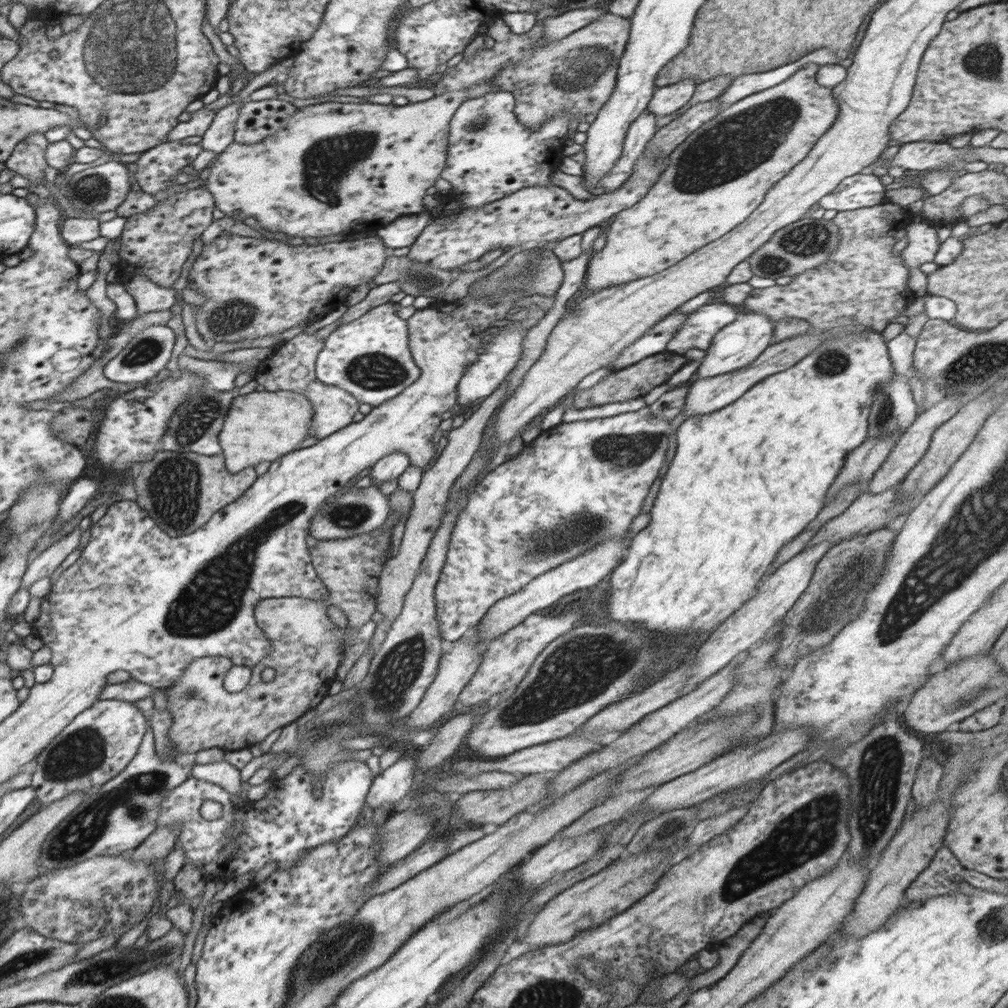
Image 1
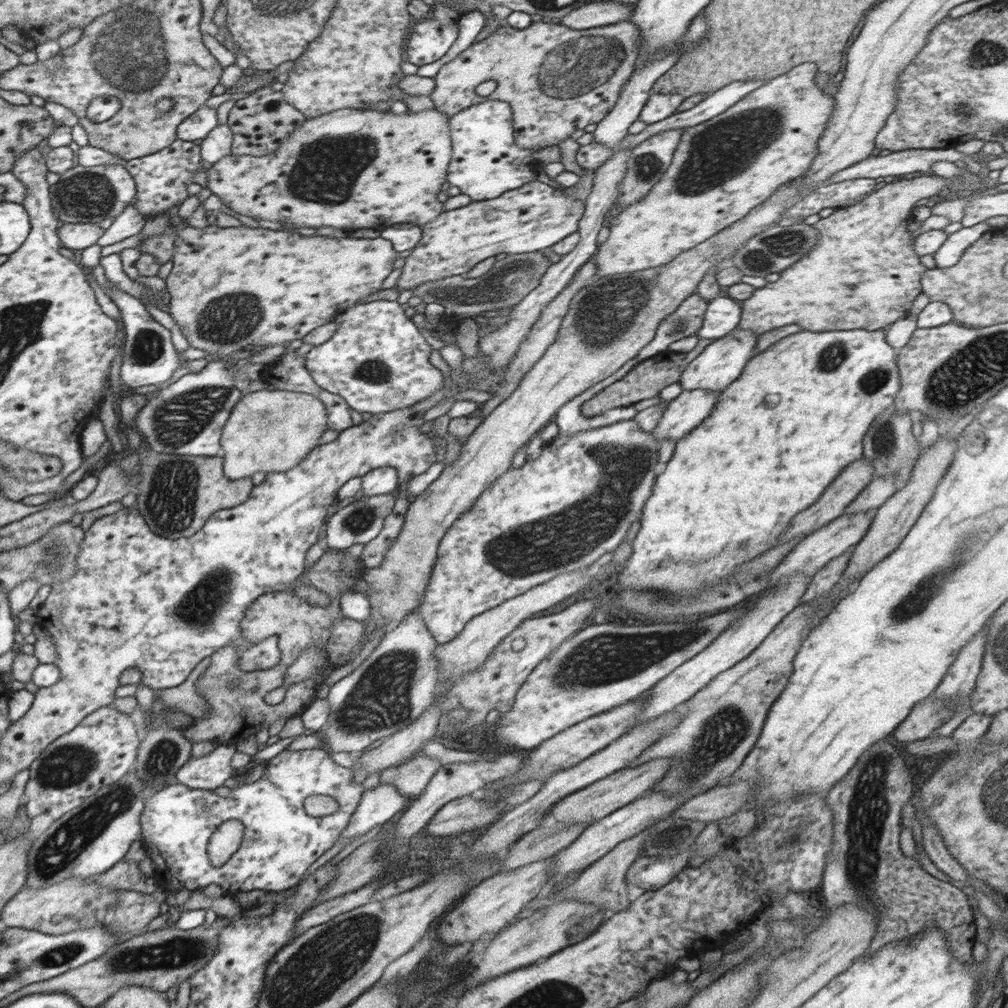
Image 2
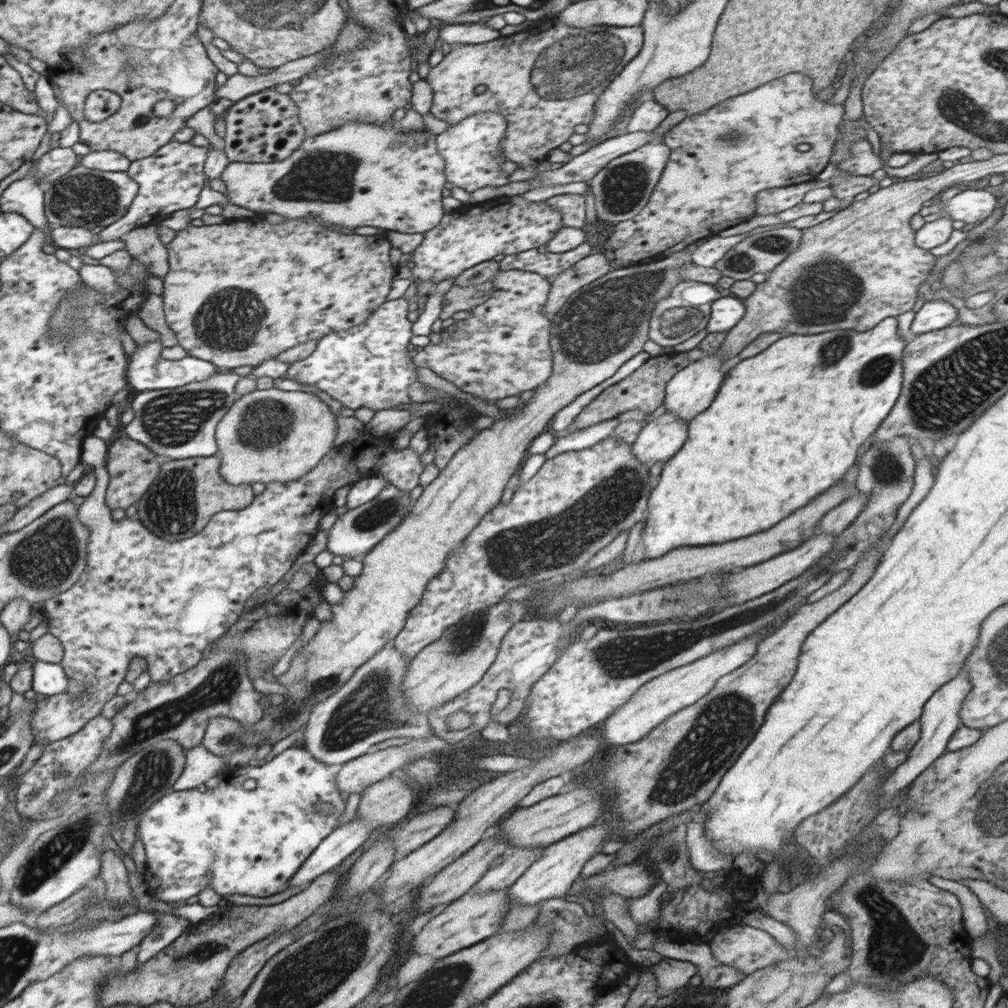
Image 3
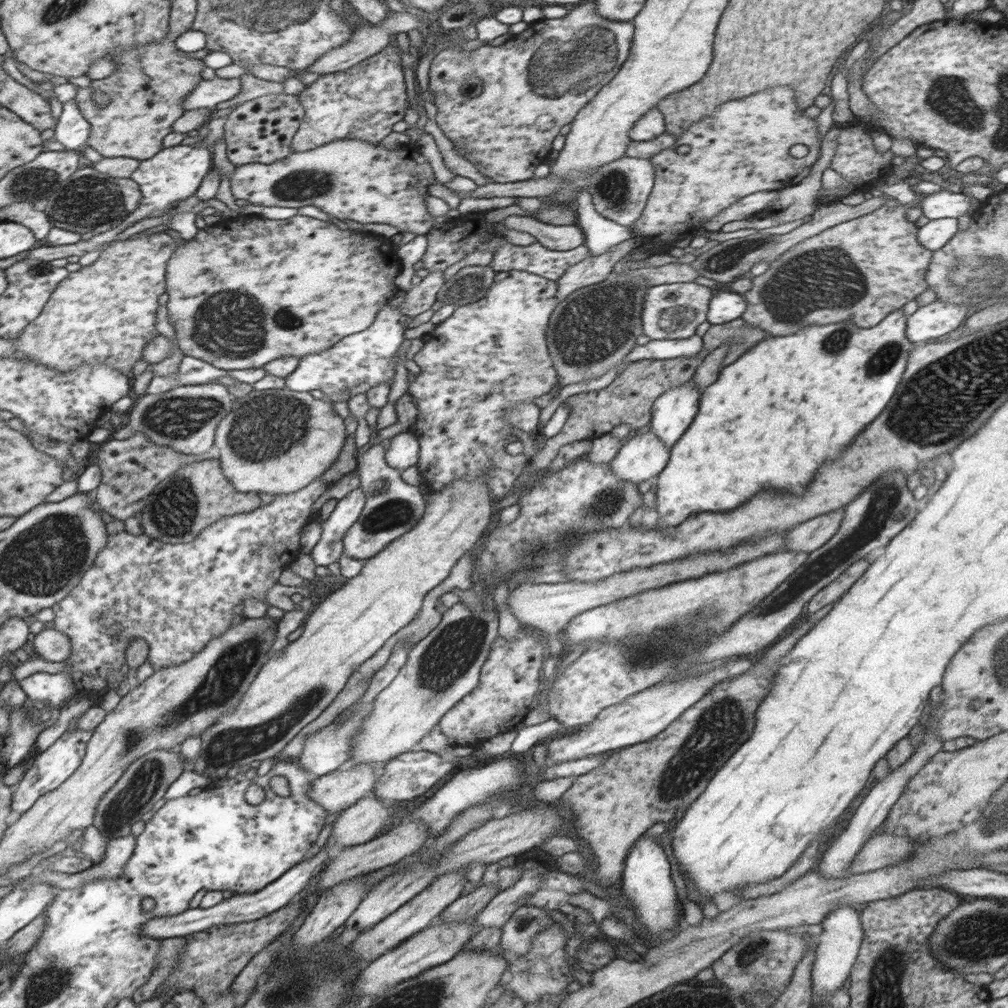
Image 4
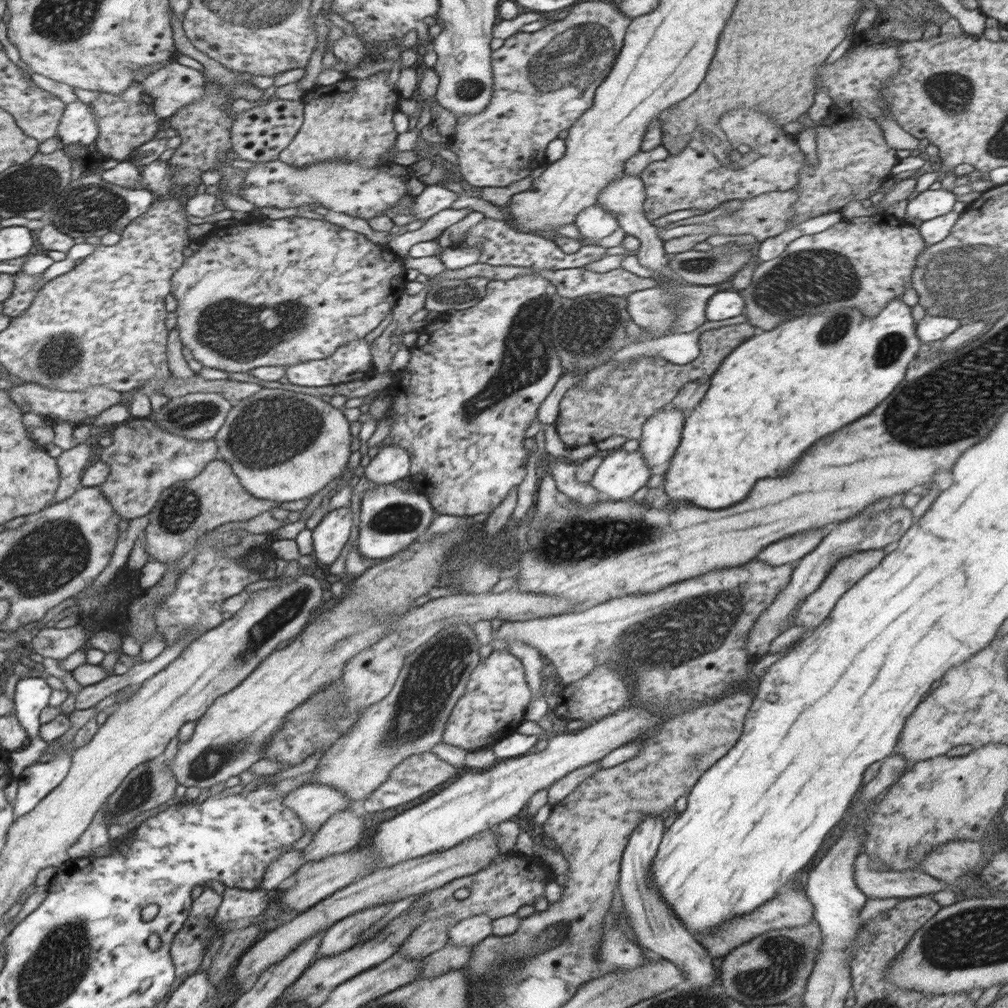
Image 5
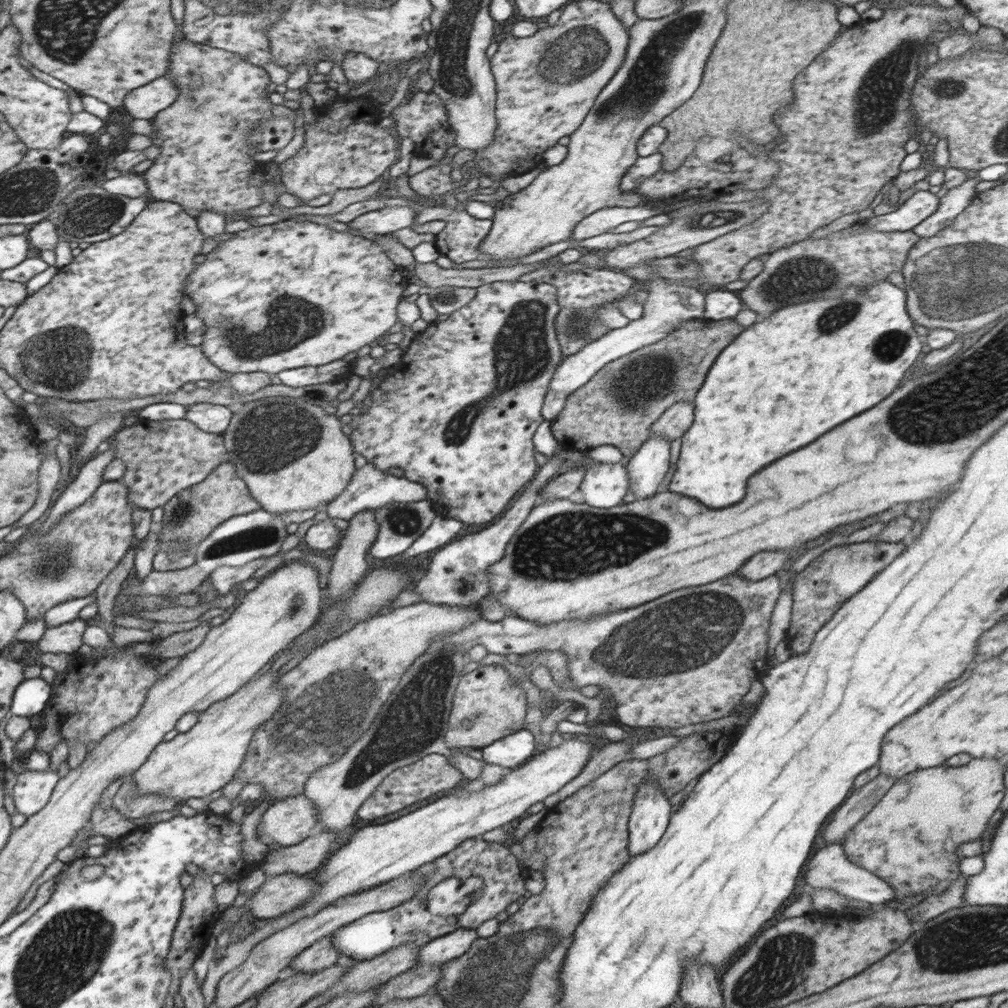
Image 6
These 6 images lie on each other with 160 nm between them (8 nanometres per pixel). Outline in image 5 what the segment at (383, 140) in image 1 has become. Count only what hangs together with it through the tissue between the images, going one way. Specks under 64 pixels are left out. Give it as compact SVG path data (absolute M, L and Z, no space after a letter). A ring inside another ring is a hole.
M280 158L264 163L258 163L246 170L244 187L240 190L240 197L256 207L262 208L292 208L320 203L328 210L344 212L356 218L376 218L390 211L390 206L409 196L404 179L410 178L408 172L405 175L382 172L379 166L368 168L359 162L349 160L321 160L316 164L296 168L290 164L284 164Z

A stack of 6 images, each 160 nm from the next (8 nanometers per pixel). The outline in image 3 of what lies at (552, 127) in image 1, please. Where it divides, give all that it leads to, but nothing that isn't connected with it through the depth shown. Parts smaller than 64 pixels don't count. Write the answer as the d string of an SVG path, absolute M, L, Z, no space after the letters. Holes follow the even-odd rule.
M477 112L467 116L458 124L452 124L436 139L437 149L444 159L445 175L448 182L466 192L473 193L484 186L504 186L508 175L500 171L500 164L506 161L501 151L501 140L506 130L506 119L499 112Z

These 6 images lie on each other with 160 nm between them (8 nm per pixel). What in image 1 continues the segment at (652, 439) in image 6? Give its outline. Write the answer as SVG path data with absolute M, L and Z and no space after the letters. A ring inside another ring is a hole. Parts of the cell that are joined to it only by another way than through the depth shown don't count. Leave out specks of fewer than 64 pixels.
M755 312L739 313L734 322L724 326L714 335L706 350L705 357L694 373L693 379L712 378L746 368L771 345L773 328L774 322L771 322L763 314L756 314Z

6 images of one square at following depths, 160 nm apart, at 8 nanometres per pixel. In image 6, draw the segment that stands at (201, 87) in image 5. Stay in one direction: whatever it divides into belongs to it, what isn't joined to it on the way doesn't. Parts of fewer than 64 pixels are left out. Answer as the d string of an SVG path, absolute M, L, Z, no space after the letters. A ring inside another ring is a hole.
M165 73L156 80L151 80L148 84L128 92L120 110L132 119L154 120L155 116L161 110L168 108L178 95L179 88L175 80Z

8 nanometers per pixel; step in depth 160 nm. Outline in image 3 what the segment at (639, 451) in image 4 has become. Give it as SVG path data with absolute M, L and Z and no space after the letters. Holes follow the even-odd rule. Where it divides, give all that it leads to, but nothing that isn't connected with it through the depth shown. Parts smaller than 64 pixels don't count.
M666 410L660 418L646 424L637 441L631 444L634 457L652 466L658 462L666 463L682 448L690 432L690 422L676 419L674 413Z

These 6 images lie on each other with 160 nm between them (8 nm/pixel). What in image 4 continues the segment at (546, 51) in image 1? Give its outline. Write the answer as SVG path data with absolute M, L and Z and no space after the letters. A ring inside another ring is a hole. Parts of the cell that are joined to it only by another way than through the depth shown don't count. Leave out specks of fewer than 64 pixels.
M579 3L564 17L543 18L529 23L526 30L499 46L483 45L472 52L460 51L458 46L450 46L439 52L429 69L429 90L434 92L437 107L435 121L455 146L467 150L468 155L465 158L471 159L477 170L485 174L491 182L512 183L528 180L533 176L536 166L548 158L552 141L558 136L560 128L573 121L577 112L612 80L628 59L634 29L631 21L610 20L599 15L594 3ZM542 44L548 44L548 58L532 58L532 54ZM468 77L482 79L483 91L480 96L462 98L459 90Z

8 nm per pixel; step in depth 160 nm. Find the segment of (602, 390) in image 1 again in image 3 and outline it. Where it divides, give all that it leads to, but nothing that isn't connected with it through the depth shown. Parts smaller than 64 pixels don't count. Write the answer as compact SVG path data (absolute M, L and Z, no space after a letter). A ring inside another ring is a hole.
M727 332L707 333L707 335L698 343L698 346L692 350L650 357L640 368L638 368L638 370L630 373L630 376L605 388L595 400L592 400L592 402L576 416L576 420L572 422L572 426L570 426L568 430L554 434L555 439L564 437L576 430L582 430L592 425L596 425L600 422L616 419L619 415L627 411L638 409L644 411L644 413L652 414L663 403L664 397L666 396L665 388L667 382L677 372L680 372L680 369L686 368L689 364L692 364L701 358L706 358L711 354L715 354L721 347L726 335Z

